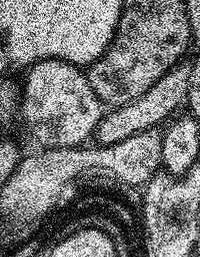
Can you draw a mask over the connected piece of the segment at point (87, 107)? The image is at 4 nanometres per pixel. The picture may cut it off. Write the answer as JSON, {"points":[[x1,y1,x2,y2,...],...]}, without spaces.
{"points":[[43,59,27,68,25,75,28,76,24,83,22,79,18,115,24,118,29,133,41,148,79,147,95,136,106,107,98,93,90,89,90,81,81,68,58,59]]}

